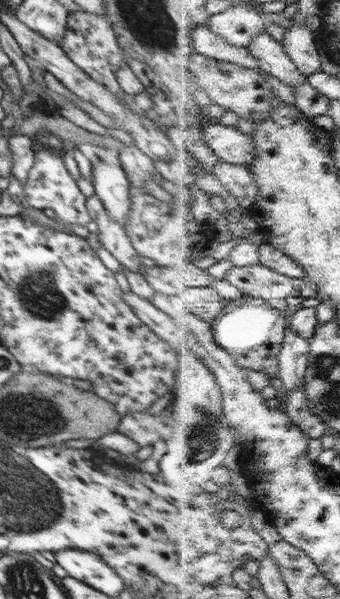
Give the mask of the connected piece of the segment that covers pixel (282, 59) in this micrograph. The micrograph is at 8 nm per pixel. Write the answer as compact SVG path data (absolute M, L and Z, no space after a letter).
M266 30L254 39L249 48L265 73L272 74L292 89L307 82L309 77L299 69L284 44Z

